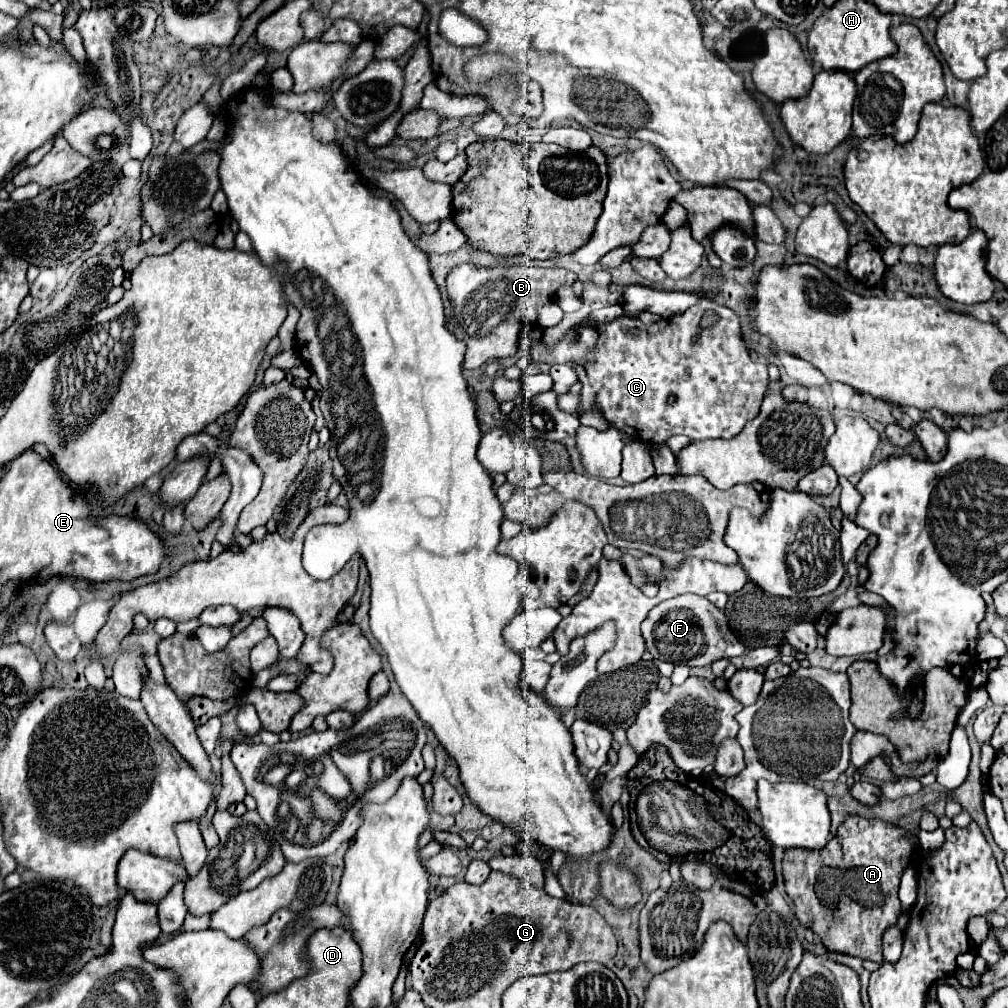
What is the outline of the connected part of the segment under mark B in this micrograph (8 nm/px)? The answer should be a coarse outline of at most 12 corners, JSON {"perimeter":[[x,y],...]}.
{"perimeter":[[457,265],[449,331],[465,369],[517,353],[575,273]]}

